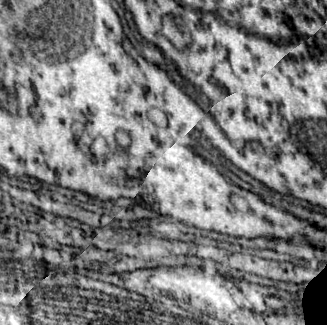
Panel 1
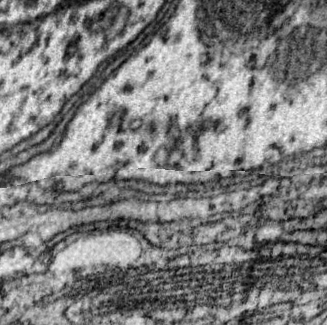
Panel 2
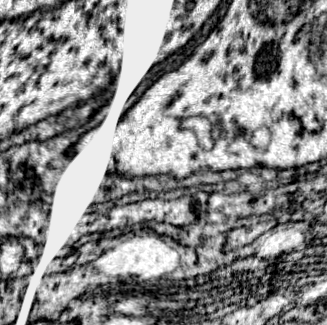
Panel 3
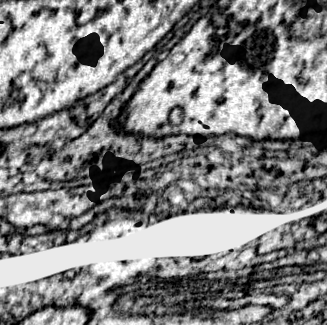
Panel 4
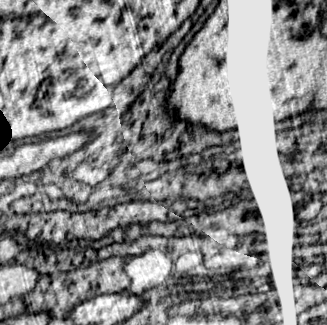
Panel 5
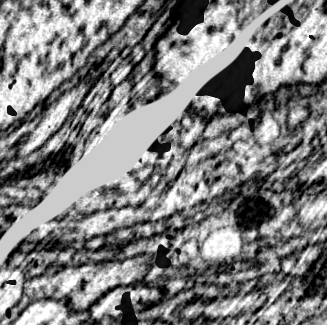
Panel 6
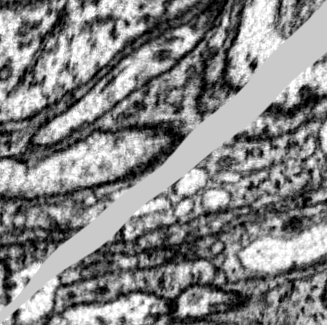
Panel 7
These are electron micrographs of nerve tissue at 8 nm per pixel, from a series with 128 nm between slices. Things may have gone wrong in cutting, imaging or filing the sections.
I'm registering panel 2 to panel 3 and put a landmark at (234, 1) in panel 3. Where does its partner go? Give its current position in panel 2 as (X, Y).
(190, 5)

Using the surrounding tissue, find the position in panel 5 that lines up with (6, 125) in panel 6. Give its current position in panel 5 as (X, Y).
(41, 130)

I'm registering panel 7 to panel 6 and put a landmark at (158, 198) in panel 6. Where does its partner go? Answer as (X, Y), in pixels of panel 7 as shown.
(190, 196)

